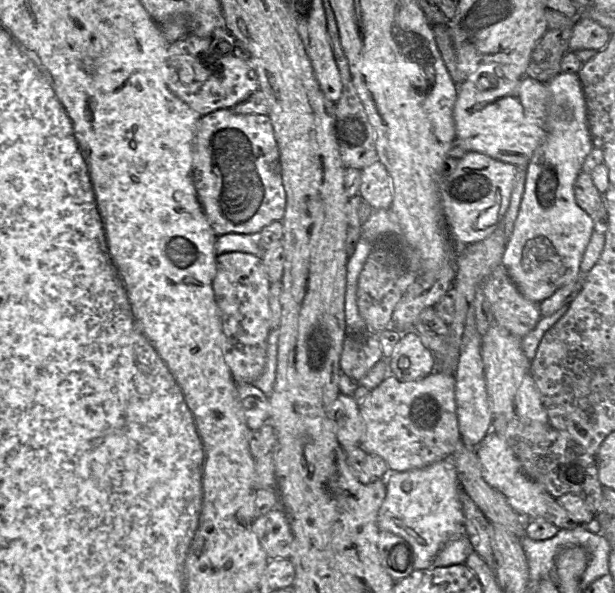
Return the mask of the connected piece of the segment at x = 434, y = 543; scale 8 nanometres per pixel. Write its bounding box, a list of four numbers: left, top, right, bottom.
[377,458,466,570]

